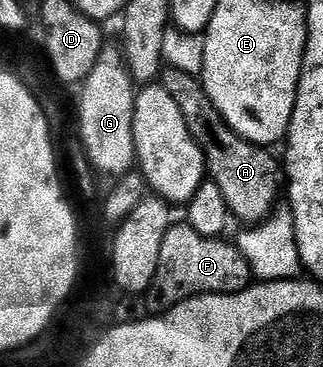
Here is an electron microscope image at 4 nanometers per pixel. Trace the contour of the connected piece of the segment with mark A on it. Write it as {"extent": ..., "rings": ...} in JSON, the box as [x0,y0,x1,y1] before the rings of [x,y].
{"extent":[161,68,285,226],"rings":[[[167,68],[162,73],[161,86],[173,94],[173,102],[177,102],[185,118],[185,126],[189,126],[189,134],[193,134],[201,146],[203,157],[207,159],[210,183],[221,186],[221,195],[225,197],[232,217],[240,220],[243,226],[262,224],[275,211],[285,188],[285,172],[280,157],[278,160],[270,156],[266,147],[251,144],[245,137],[237,135],[225,118],[221,118],[217,106],[213,106],[200,77]]]}

